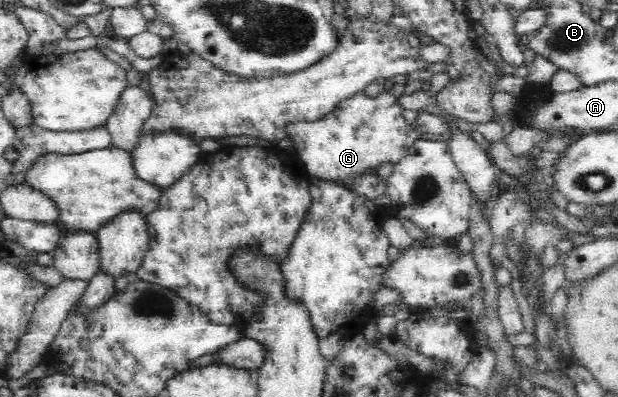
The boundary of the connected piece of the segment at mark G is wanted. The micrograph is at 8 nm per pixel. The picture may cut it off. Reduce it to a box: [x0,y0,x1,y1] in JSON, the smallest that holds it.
[286,88,420,203]

